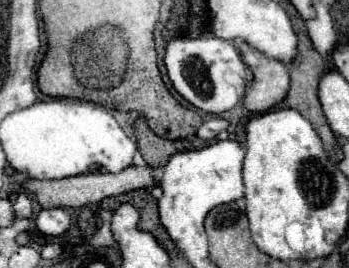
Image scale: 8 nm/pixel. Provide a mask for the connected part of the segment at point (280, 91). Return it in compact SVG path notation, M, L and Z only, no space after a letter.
M239 42L237 50L253 72L253 82L245 94L243 104L249 112L267 112L269 108L279 104L287 94L289 70L283 62L261 54L245 42Z

